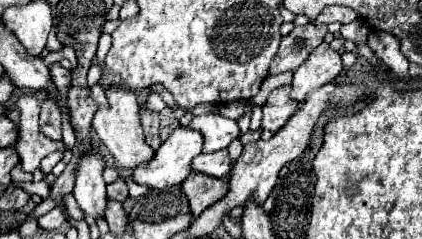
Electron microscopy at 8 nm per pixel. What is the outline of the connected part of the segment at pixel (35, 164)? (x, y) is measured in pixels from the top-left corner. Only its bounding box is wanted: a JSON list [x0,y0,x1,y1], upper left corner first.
[16,95,64,173]

